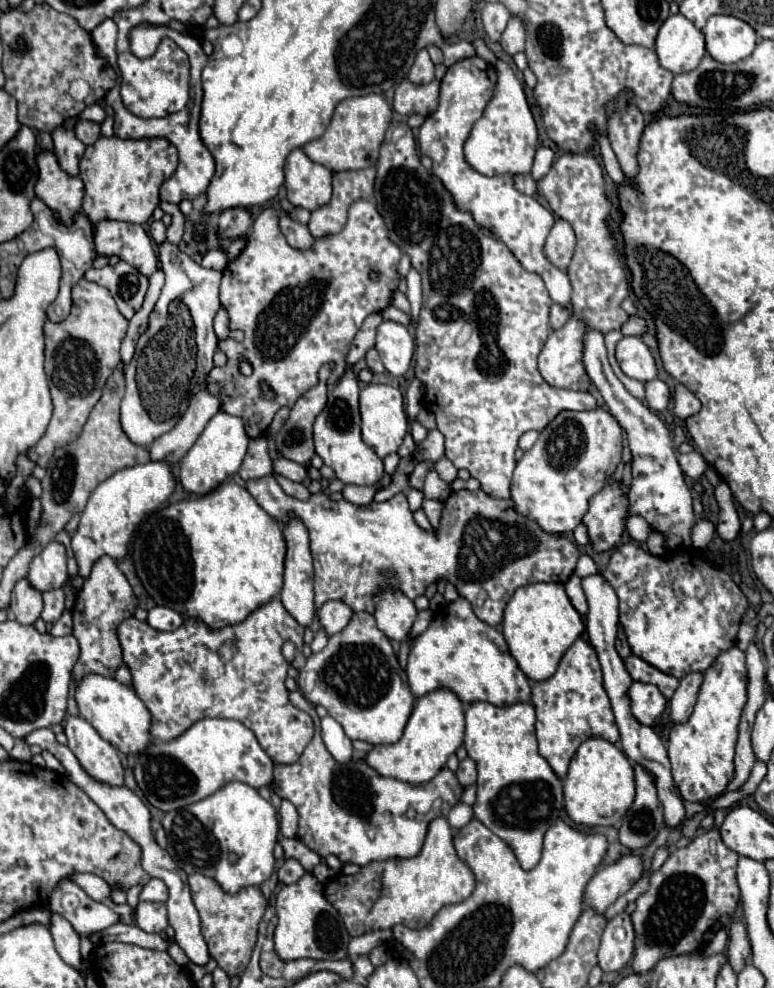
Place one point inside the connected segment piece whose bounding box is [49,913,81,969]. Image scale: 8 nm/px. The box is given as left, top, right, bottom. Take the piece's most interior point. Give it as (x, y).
(66, 939)

